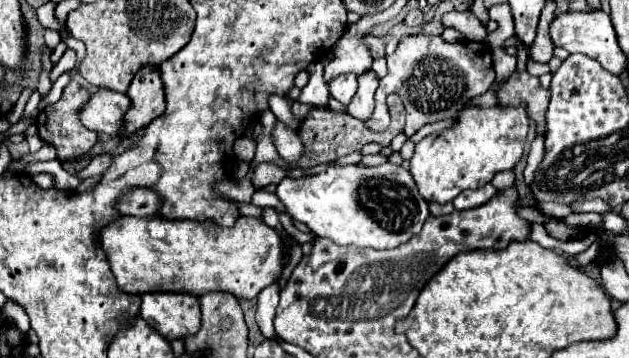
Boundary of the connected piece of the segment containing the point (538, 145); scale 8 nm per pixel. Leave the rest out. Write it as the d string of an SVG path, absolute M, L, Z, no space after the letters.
M536 134L534 142L532 142L532 148L530 148L530 154L528 154L528 166L524 170L524 180L530 184L532 178L534 178L534 172L538 168L538 164L542 162L544 158L544 134Z

